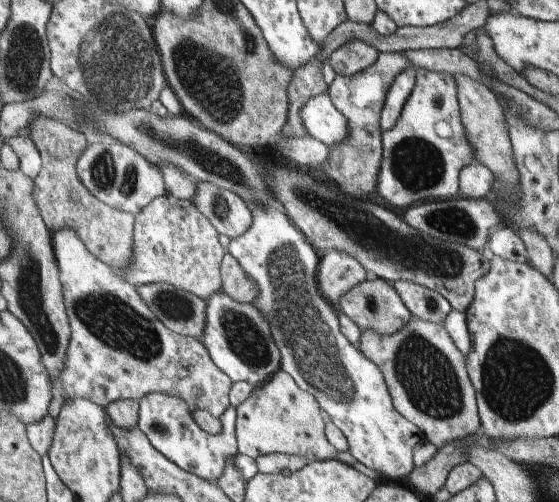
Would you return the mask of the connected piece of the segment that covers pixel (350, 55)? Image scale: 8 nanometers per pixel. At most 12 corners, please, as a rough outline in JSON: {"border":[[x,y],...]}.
{"border":[[353,40],[327,65],[335,76],[354,76],[376,59],[370,45]]}

